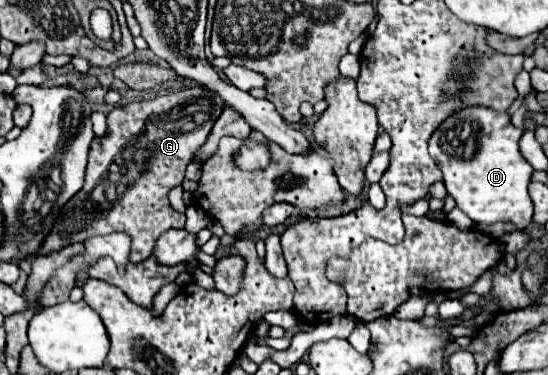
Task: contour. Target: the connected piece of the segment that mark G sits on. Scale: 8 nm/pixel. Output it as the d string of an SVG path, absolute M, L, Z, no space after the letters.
M188 86L178 92L160 94L152 100L136 100L116 106L106 114L106 134L94 138L90 146L90 160L86 170L84 188L66 204L64 212L58 216L52 232L48 234L40 254L60 250L68 244L84 242L96 234L126 232L132 238L130 262L144 262L156 244L156 238L172 228L184 228L186 216L176 212L168 202L168 192L182 184L186 166L194 162L196 152L204 146L218 114L224 110L224 100L214 90L204 90L204 86Z

